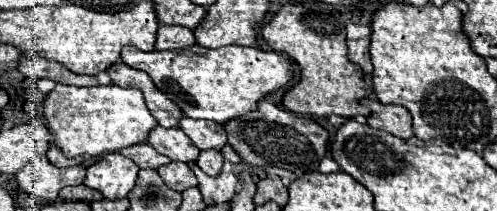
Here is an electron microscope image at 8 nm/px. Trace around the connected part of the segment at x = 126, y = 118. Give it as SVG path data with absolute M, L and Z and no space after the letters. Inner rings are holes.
M58 83L44 99L44 119L54 135L54 145L62 149L64 157L94 157L144 143L150 129L156 125L156 119L148 111L142 93L138 89L124 89L116 85L74 87Z

